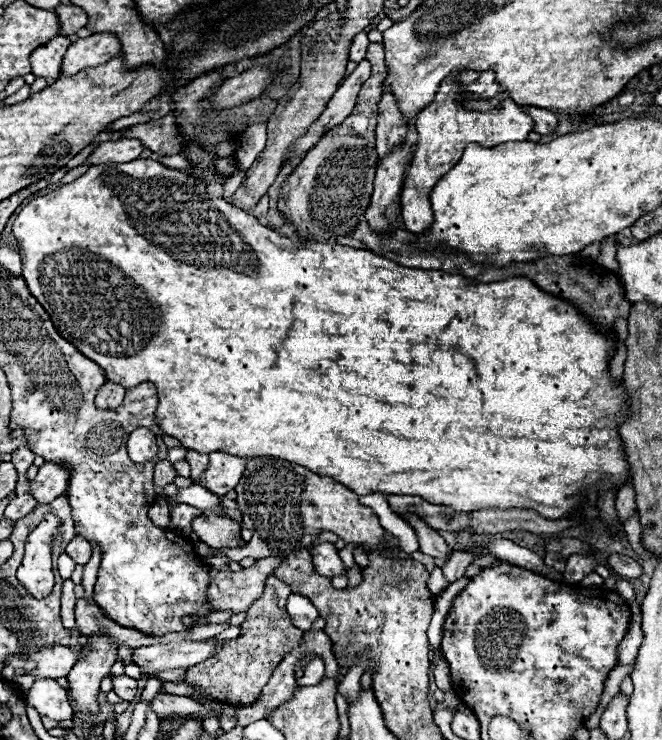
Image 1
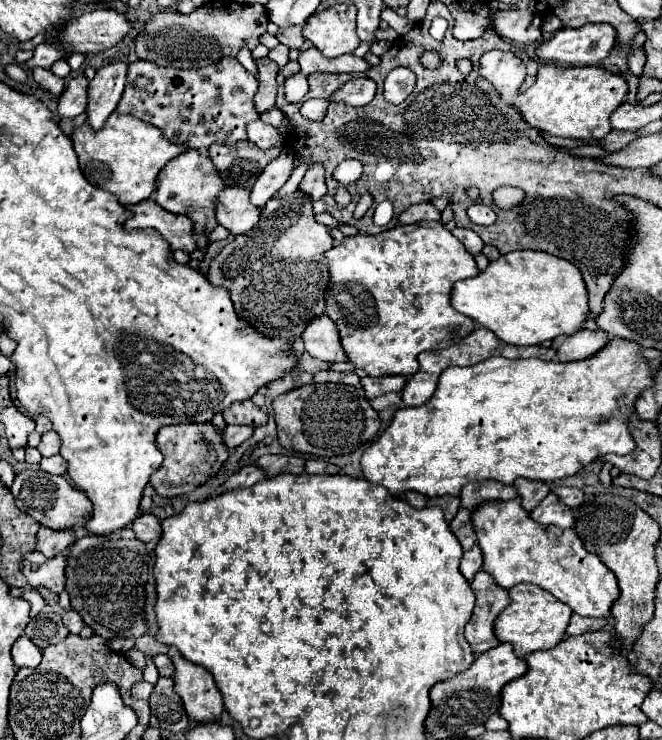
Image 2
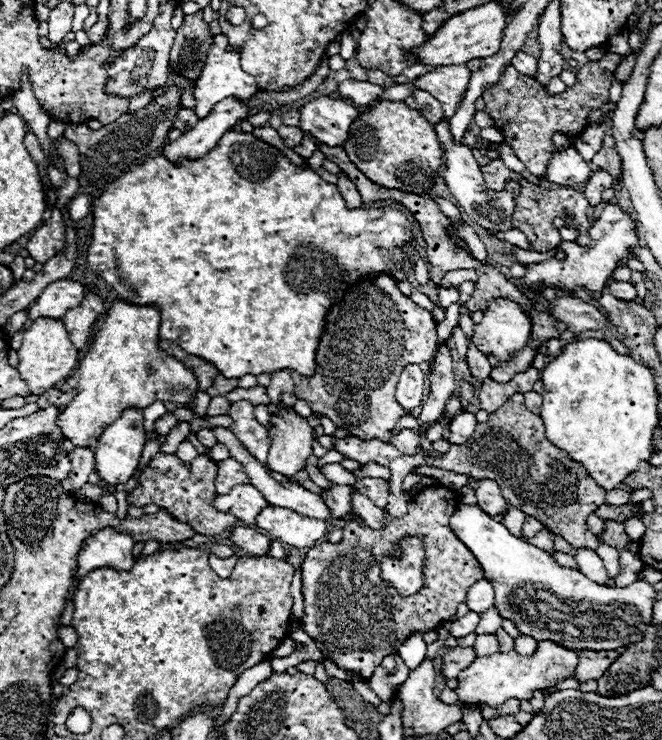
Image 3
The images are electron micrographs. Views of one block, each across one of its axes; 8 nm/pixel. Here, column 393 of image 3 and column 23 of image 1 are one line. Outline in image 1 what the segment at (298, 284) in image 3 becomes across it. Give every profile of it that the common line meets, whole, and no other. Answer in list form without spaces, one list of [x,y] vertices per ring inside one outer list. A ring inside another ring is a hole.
[[[136,158],[128,164],[96,164],[90,166],[86,174],[82,174],[78,180],[64,184],[56,190],[52,190],[46,196],[38,196],[34,198],[30,204],[26,204],[22,208],[22,212],[16,216],[14,220],[14,238],[18,242],[18,252],[22,258],[22,276],[32,292],[32,296],[36,296],[36,300],[44,306],[44,310],[50,314],[52,322],[56,324],[56,330],[60,332],[60,336],[64,336],[70,344],[74,344],[88,360],[96,362],[100,368],[106,370],[106,376],[110,382],[124,386],[126,390],[132,386],[138,386],[142,382],[152,382],[158,390],[158,408],[156,408],[156,420],[158,426],[164,430],[164,434],[174,436],[182,442],[184,448],[188,450],[196,450],[200,454],[210,454],[210,452],[226,452],[226,454],[236,454],[242,458],[256,458],[256,456],[272,456],[272,458],[284,458],[288,462],[300,464],[308,470],[312,470],[314,474],[320,476],[330,476],[334,480],[338,480],[340,484],[348,486],[350,490],[354,490],[356,494],[372,494],[372,492],[382,492],[382,494],[408,494],[408,496],[422,496],[424,500],[432,502],[432,504],[446,504],[452,506],[460,512],[472,512],[476,508],[534,508],[538,510],[544,518],[548,520],[556,520],[556,518],[566,518],[568,514],[572,514],[574,510],[578,510],[580,506],[584,506],[582,498],[574,494],[578,494],[584,488],[590,488],[590,504],[592,506],[584,506],[584,520],[586,526],[590,526],[592,522],[598,520],[598,510],[596,510],[596,502],[598,502],[598,484],[600,480],[604,480],[606,488],[620,484],[628,474],[630,474],[630,466],[626,462],[626,454],[622,450],[622,440],[618,436],[618,420],[620,416],[624,416],[626,412],[624,408],[624,390],[622,386],[614,386],[610,370],[608,370],[608,344],[612,344],[604,334],[600,334],[594,326],[588,324],[588,320],[568,302],[558,300],[542,290],[536,288],[536,284],[532,284],[530,280],[524,278],[508,278],[502,282],[492,282],[492,284],[480,284],[477,280],[462,278],[458,274],[448,274],[442,270],[418,270],[418,268],[406,268],[400,266],[392,260],[386,260],[382,256],[376,256],[368,250],[358,250],[352,246],[342,246],[342,244],[322,244],[322,242],[308,242],[308,240],[298,240],[298,236],[280,236],[278,232],[274,232],[268,226],[262,226],[250,212],[232,206],[230,202],[226,202],[222,196],[214,196],[208,192],[208,184],[204,184],[200,178],[196,178],[194,174],[182,172],[182,170],[172,170],[162,166],[156,160],[148,160],[148,158]],[[140,332],[152,332],[150,338],[146,338],[140,346]]]

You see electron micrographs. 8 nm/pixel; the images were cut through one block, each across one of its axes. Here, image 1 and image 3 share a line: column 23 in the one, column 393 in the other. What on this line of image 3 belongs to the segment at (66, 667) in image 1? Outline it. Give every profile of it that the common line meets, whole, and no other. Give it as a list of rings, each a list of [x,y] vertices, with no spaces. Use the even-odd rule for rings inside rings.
[[[386,656],[380,662],[380,668],[376,668],[376,672],[372,674],[372,678],[368,678],[368,684],[382,700],[392,702],[396,686],[400,686],[408,678],[408,674],[410,670],[400,656]]]

